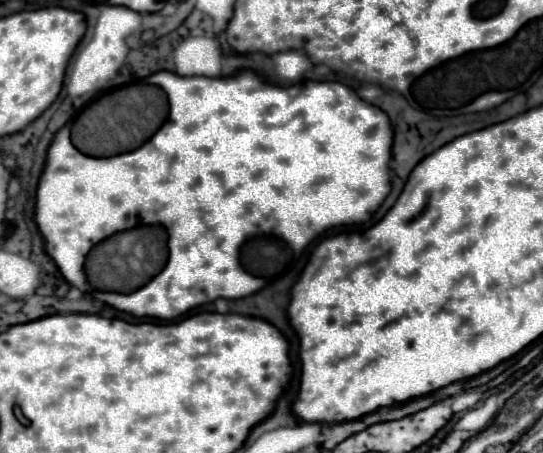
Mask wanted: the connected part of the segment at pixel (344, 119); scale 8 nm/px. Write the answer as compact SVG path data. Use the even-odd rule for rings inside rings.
M157 71L157 73L148 78L148 82L161 87L165 91L170 106L169 114L171 114L171 119L163 123L163 127L151 137L151 141L147 141L145 145L141 145L133 153L123 153L123 155L115 155L115 157L107 157L107 159L95 159L95 157L87 157L87 155L79 153L71 145L69 127L63 127L63 129L57 131L55 139L51 141L51 145L47 149L45 167L43 167L43 173L39 177L37 193L35 193L35 223L39 227L39 233L43 235L43 243L45 243L47 255L53 259L53 263L57 265L57 269L61 271L65 281L71 287L81 289L81 291L91 291L91 287L97 289L97 291L111 291L95 293L95 297L99 301L103 301L103 303L123 311L123 313L129 313L133 317L155 317L155 319L171 321L171 319L181 317L189 309L205 305L205 303L213 303L219 297L223 297L223 299L247 297L247 295L259 291L265 285L265 279L263 277L255 277L255 275L251 275L249 271L243 269L243 265L239 261L239 249L241 249L241 245L245 241L249 241L255 235L275 235L277 239L287 241L287 245L291 245L291 249L295 249L295 253L299 253L311 241L315 241L321 233L325 233L325 231L329 231L333 227L367 223L373 217L373 213L379 209L383 199L391 191L387 163L389 163L389 157L391 157L393 131L391 131L389 119L387 119L387 115L381 109L377 109L373 105L367 105L365 101L361 101L355 95L355 91L351 91L349 87L345 87L341 83L307 81L307 83L297 83L297 85L291 85L291 87L283 89L279 85L263 83L251 71L243 71L237 77L229 77L229 79L179 77L177 73L171 73L171 71ZM125 217L135 217L143 225L135 227L135 229L129 229L129 231L123 231L123 233L117 235L121 225L125 227ZM147 225L163 225L167 229L167 233L169 233L169 241L167 241L167 245L169 245L169 261L167 261L167 249L163 249L163 245L159 245L159 241L155 241L155 229L147 229Z

